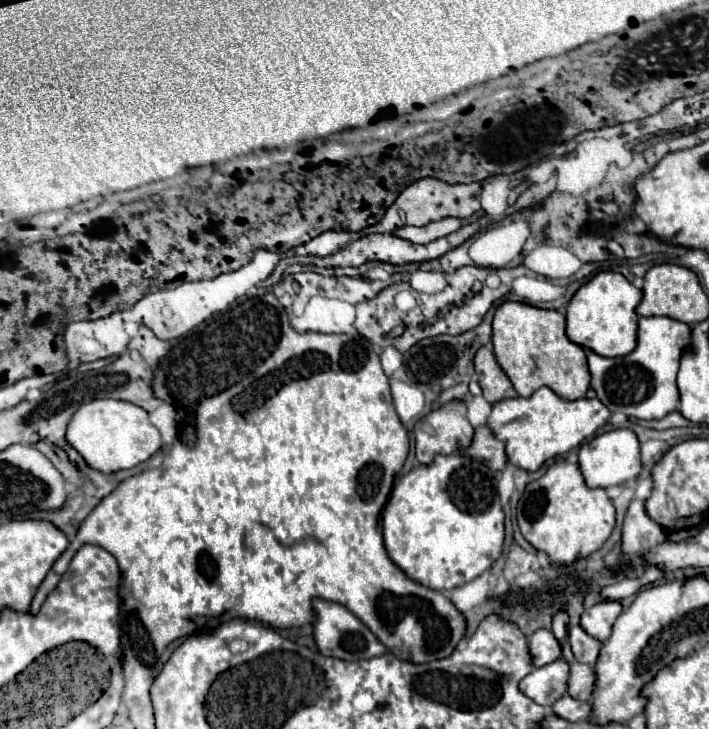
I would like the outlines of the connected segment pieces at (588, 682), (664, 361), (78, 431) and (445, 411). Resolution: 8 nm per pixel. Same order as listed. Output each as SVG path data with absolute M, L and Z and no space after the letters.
M574 661L570 665L570 677L568 677L568 695L578 701L590 701L592 697L592 685L594 685L594 671L586 663Z
M640 317L638 319L638 339L636 347L632 353L622 355L622 357L602 357L596 353L588 355L588 367L590 367L590 387L596 391L596 397L610 409L610 411L620 411L626 417L636 417L636 419L662 419L670 411L676 409L680 395L676 389L676 373L678 373L678 361L680 353L688 343L690 335L690 325L674 321L670 317Z
M94 399L78 407L68 423L66 441L82 455L86 465L102 473L136 467L162 447L160 433L148 421L148 413L138 405L116 399Z
M452 401L422 417L416 427L416 459L426 465L432 463L434 455L450 455L458 447L468 447L472 439L472 425L464 417L466 405L462 401Z

